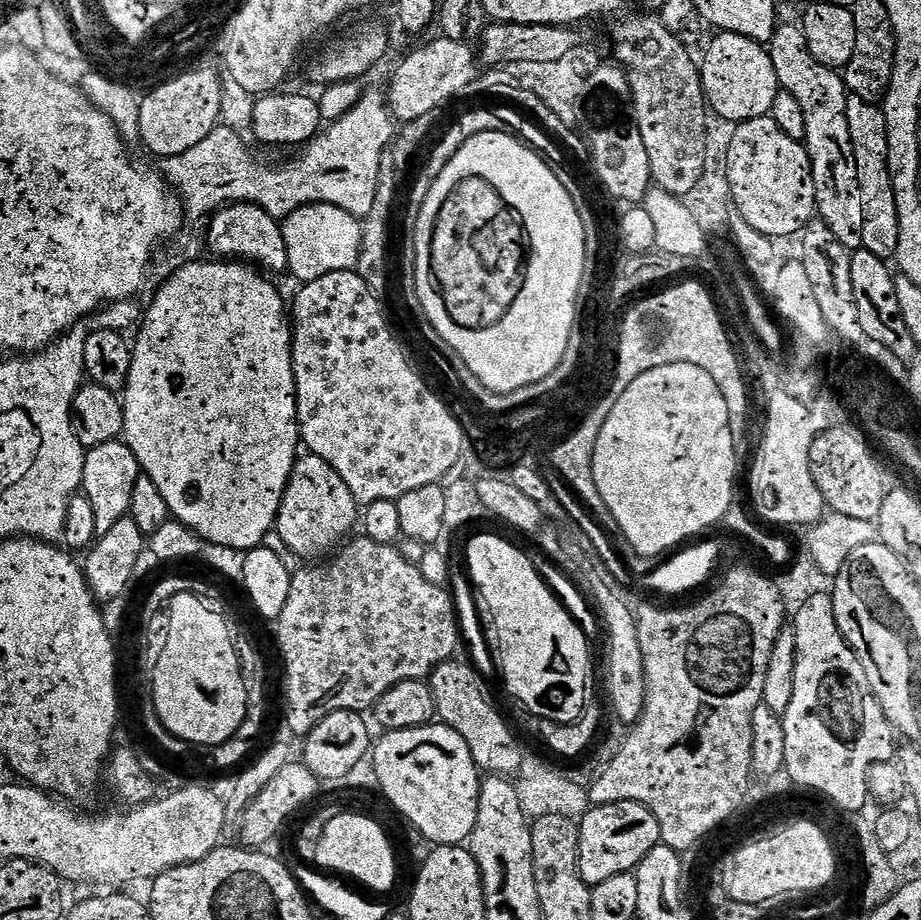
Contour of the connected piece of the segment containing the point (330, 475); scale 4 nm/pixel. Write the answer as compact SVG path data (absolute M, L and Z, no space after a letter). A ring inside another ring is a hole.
M312 453L301 455L292 468L287 490L284 491L274 525L289 551L302 558L310 558L309 560L321 559L320 556L330 549L333 551L350 534L348 532L353 528L355 522L357 525L359 518L360 506L350 492L349 486L343 482L342 476L325 459L318 458Z

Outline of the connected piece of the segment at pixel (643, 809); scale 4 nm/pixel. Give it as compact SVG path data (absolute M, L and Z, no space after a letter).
M629 800L589 807L579 826L578 866L582 878L590 886L606 882L606 878L614 878L614 874L632 872L642 858L661 843L658 818L654 818L646 806Z

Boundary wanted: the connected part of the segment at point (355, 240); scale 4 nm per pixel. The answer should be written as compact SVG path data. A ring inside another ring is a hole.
M308 204L290 213L282 227L289 252L287 271L296 275L300 282L317 280L335 272L351 272L359 265L361 221L338 206Z

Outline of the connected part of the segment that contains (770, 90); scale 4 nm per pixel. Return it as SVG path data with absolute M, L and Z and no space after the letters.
M733 32L716 34L704 52L704 61L701 59L698 67L704 99L709 109L724 120L743 122L769 115L774 98L782 91L768 48Z

